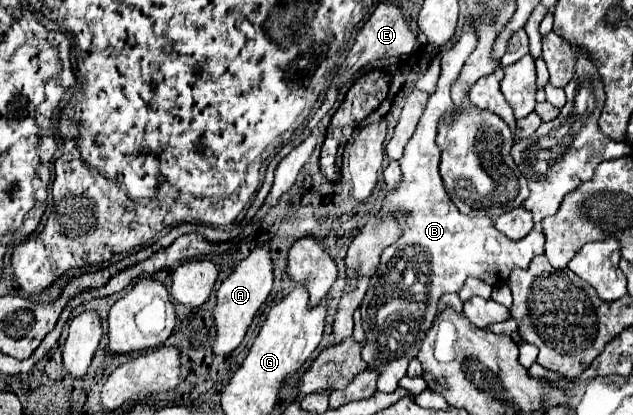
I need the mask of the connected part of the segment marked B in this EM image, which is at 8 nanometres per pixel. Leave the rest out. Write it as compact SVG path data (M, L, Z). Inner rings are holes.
M466 24L460 40L442 54L442 74L438 80L438 90L430 96L418 128L404 148L404 156L400 158L402 180L394 190L388 192L380 210L380 216L392 218L400 218L402 214L406 214L406 220L400 222L402 236L398 238L398 242L390 244L382 252L374 282L370 278L370 288L360 306L362 328L366 332L366 346L362 350L362 358L370 370L378 372L380 392L394 392L398 388L398 382L406 376L410 360L418 356L420 344L426 332L432 328L438 310L436 306L442 294L460 292L468 276L474 276L490 286L500 286L516 266L528 268L534 256L544 254L546 238L540 228L534 228L526 238L518 242L508 240L502 232L494 228L492 218L470 218L460 214L442 186L442 178L438 172L440 148L434 142L438 132L438 120L440 116L446 116L448 122L452 118L450 86L458 78L474 46L474 26ZM394 300L410 302L414 314L410 314L406 308L390 312L388 304Z

